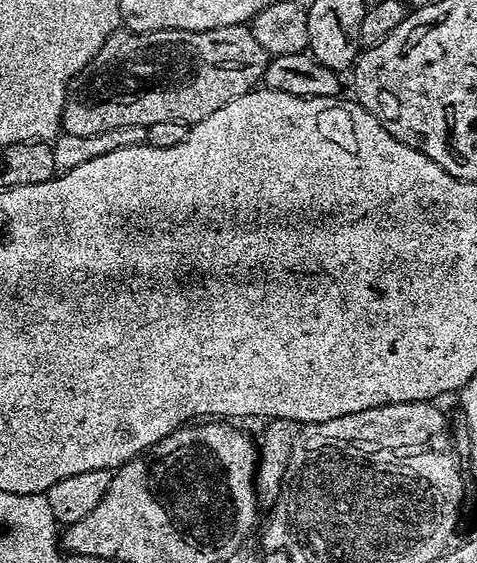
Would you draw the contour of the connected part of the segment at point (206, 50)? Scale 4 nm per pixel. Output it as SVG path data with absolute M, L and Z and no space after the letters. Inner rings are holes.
M247 24L214 27L210 31L150 31L131 33L120 27L102 43L98 55L78 75L72 78L60 124L70 135L102 135L114 127L153 125L182 121L195 123L206 119L218 107L226 107L234 99L251 93L261 84L270 55L254 39Z

